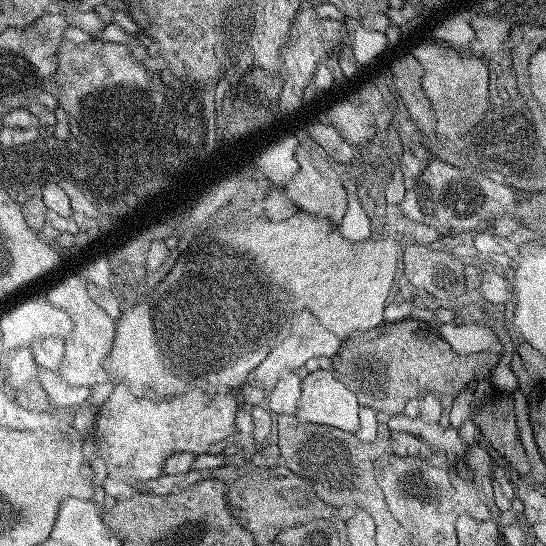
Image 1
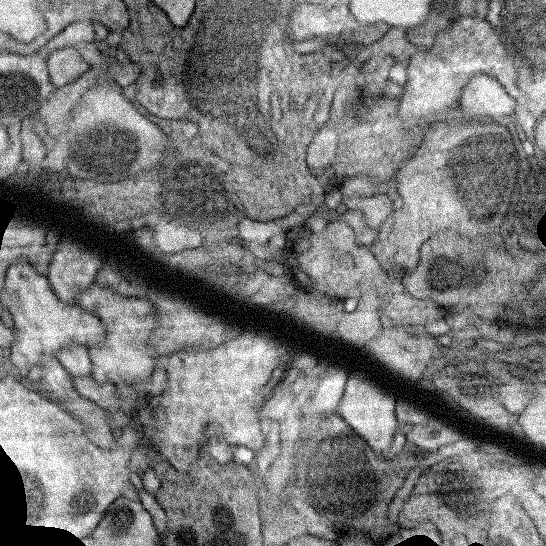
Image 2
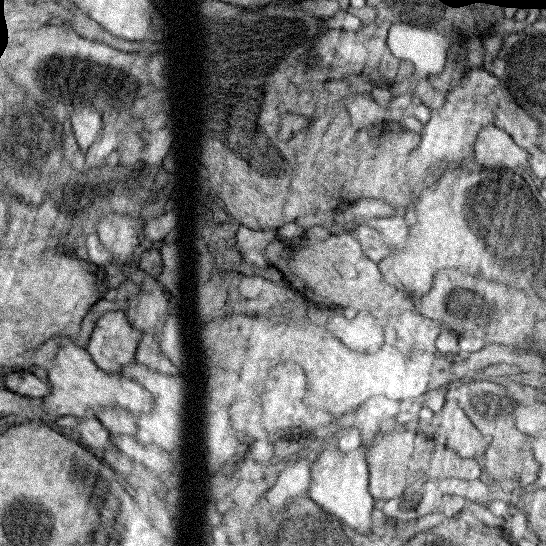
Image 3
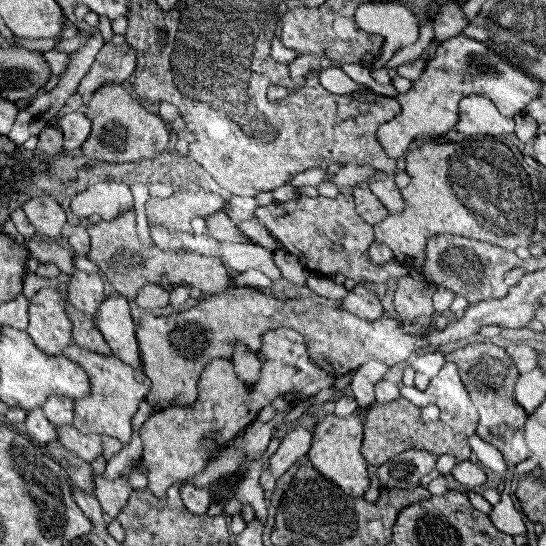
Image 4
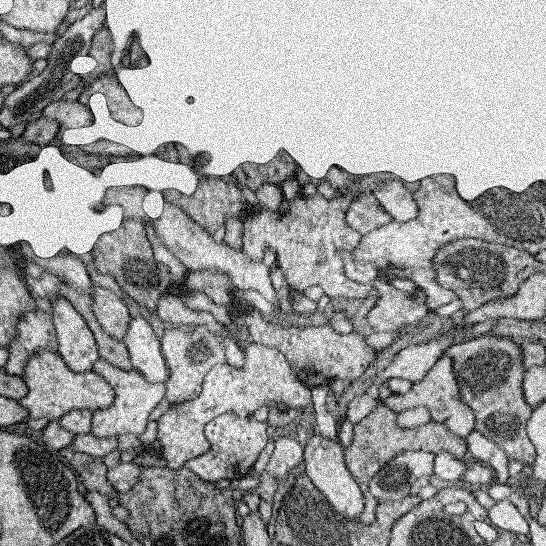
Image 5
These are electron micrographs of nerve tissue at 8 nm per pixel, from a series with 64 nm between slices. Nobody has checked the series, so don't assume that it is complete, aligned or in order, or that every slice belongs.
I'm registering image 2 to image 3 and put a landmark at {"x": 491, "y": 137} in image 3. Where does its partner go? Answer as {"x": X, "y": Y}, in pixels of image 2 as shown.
{"x": 482, "y": 90}

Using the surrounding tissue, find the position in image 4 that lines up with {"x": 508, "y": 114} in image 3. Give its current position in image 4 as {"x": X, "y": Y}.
{"x": 489, "y": 79}

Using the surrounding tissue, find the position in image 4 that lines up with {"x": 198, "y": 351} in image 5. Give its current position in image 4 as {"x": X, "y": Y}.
{"x": 187, "y": 338}

